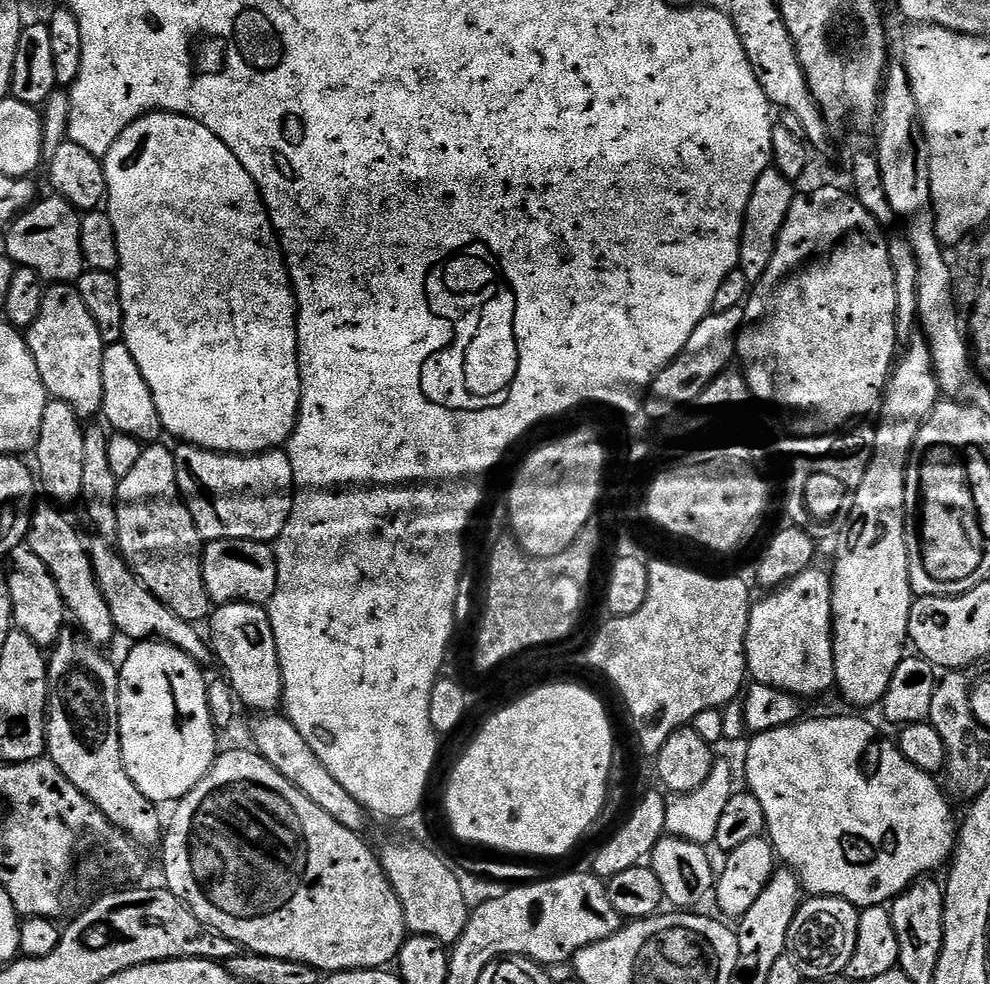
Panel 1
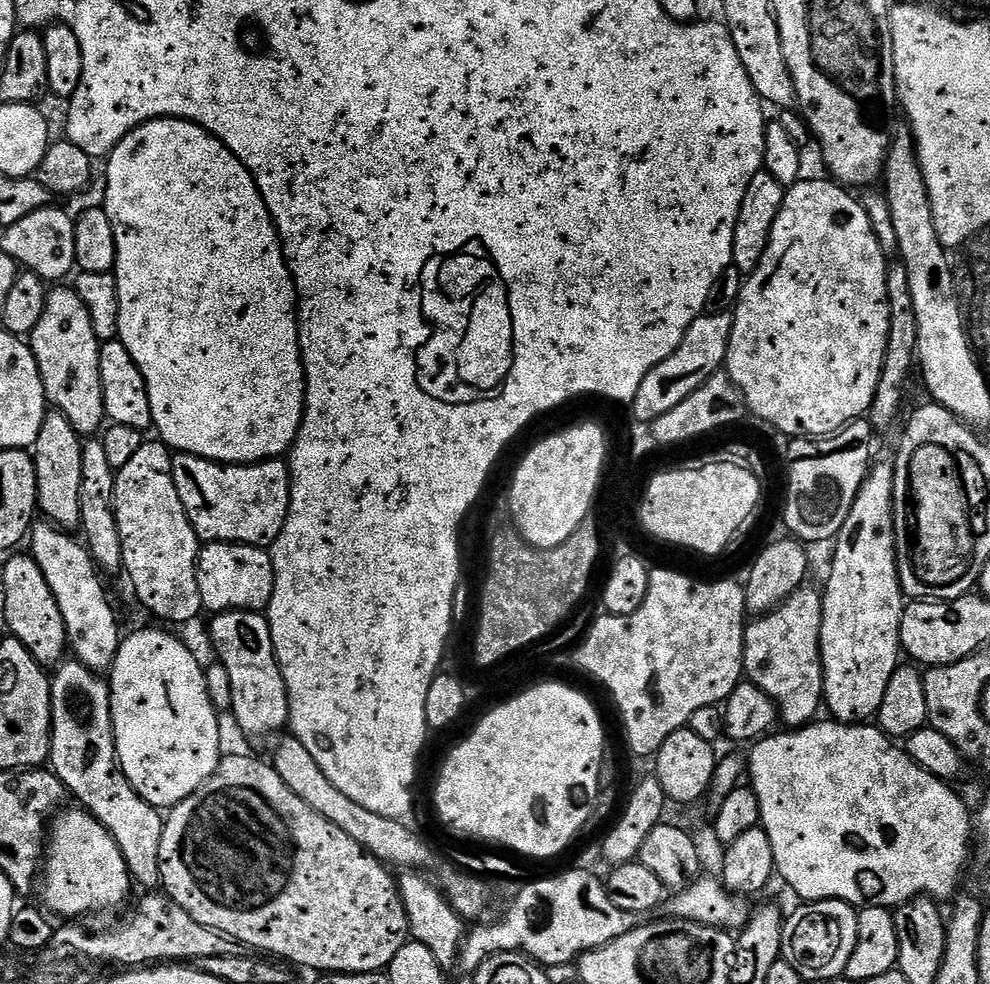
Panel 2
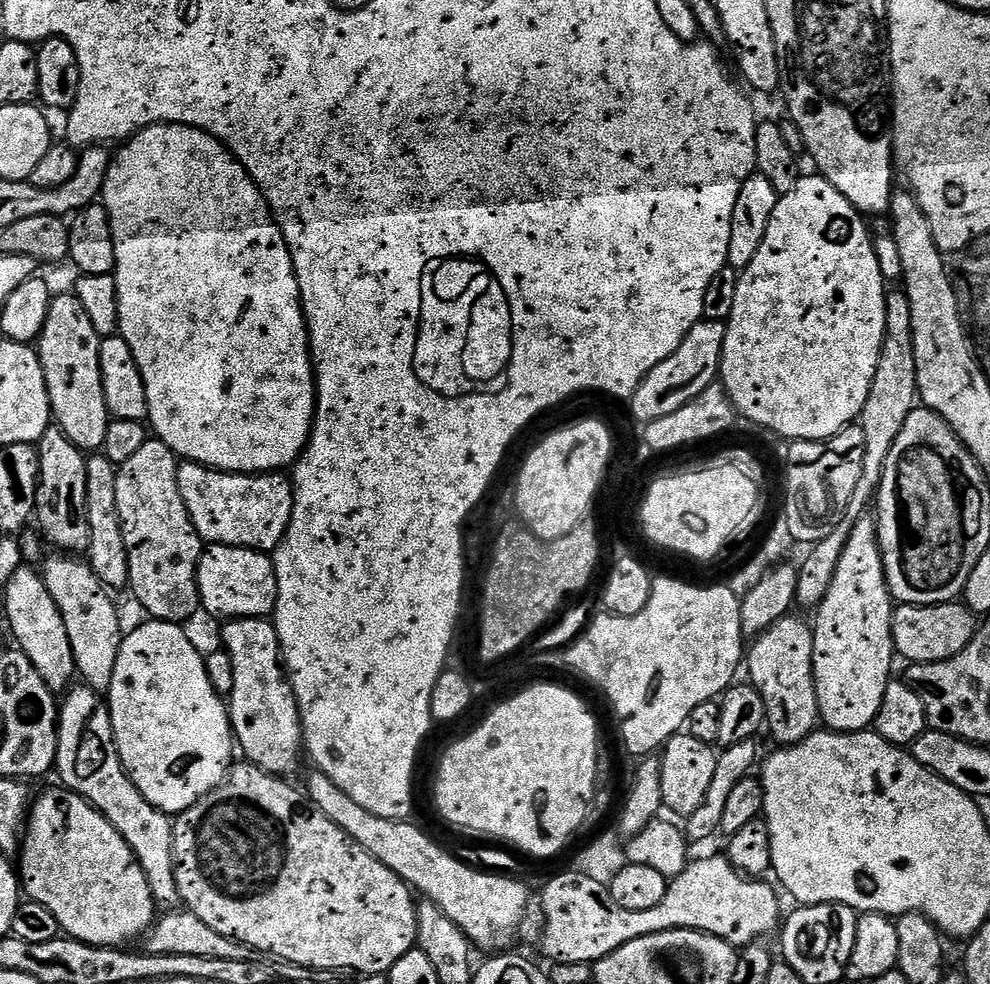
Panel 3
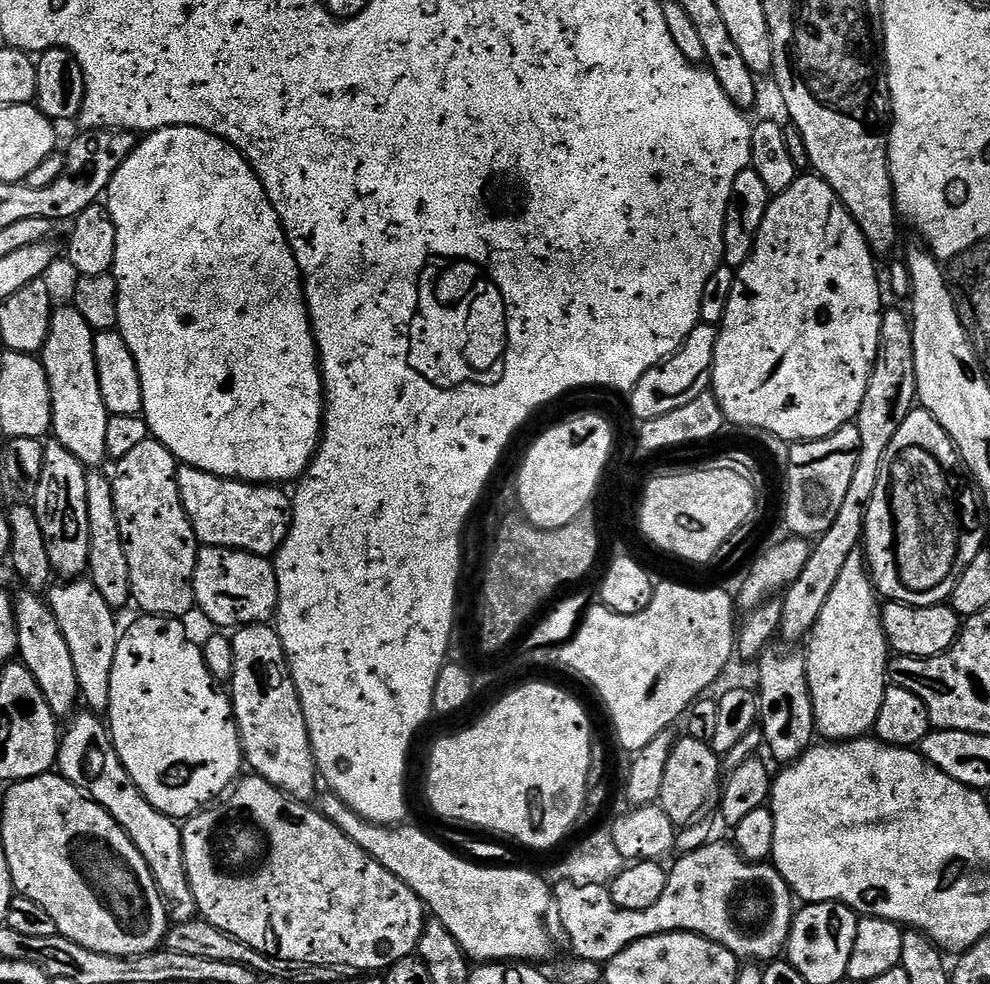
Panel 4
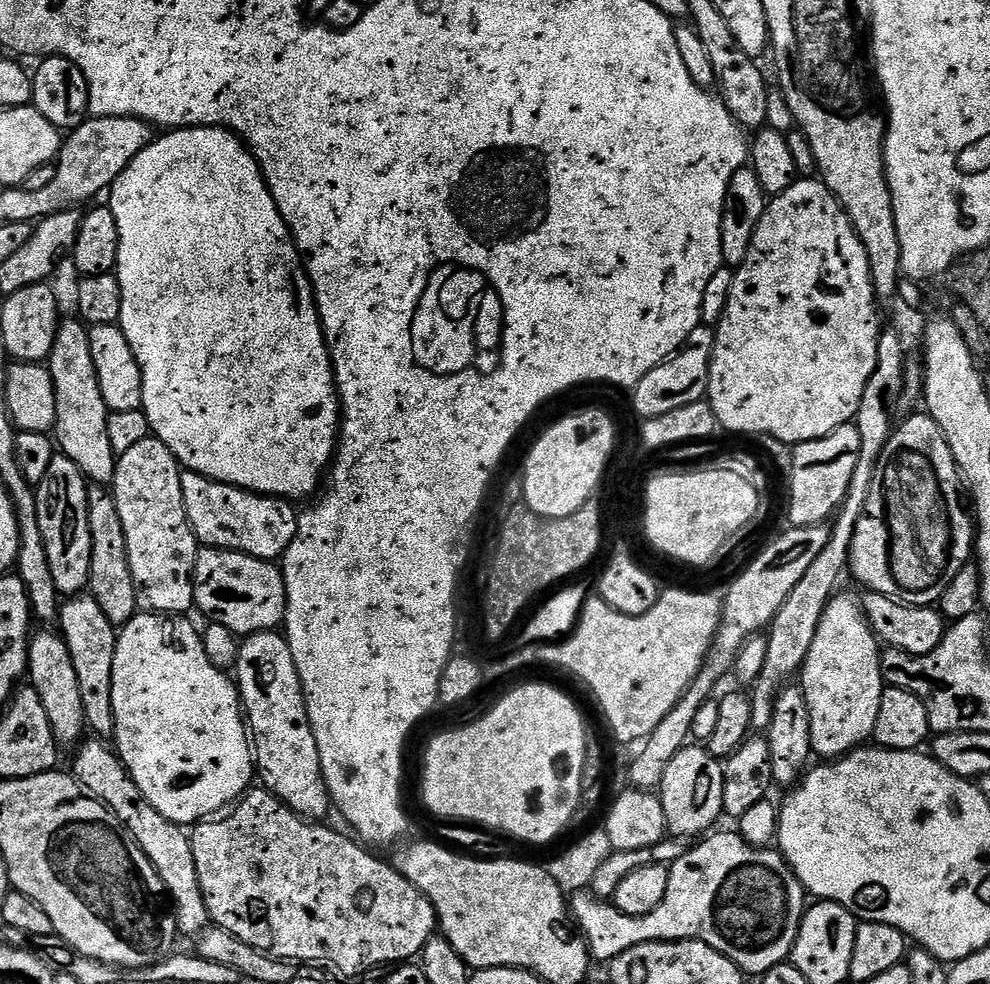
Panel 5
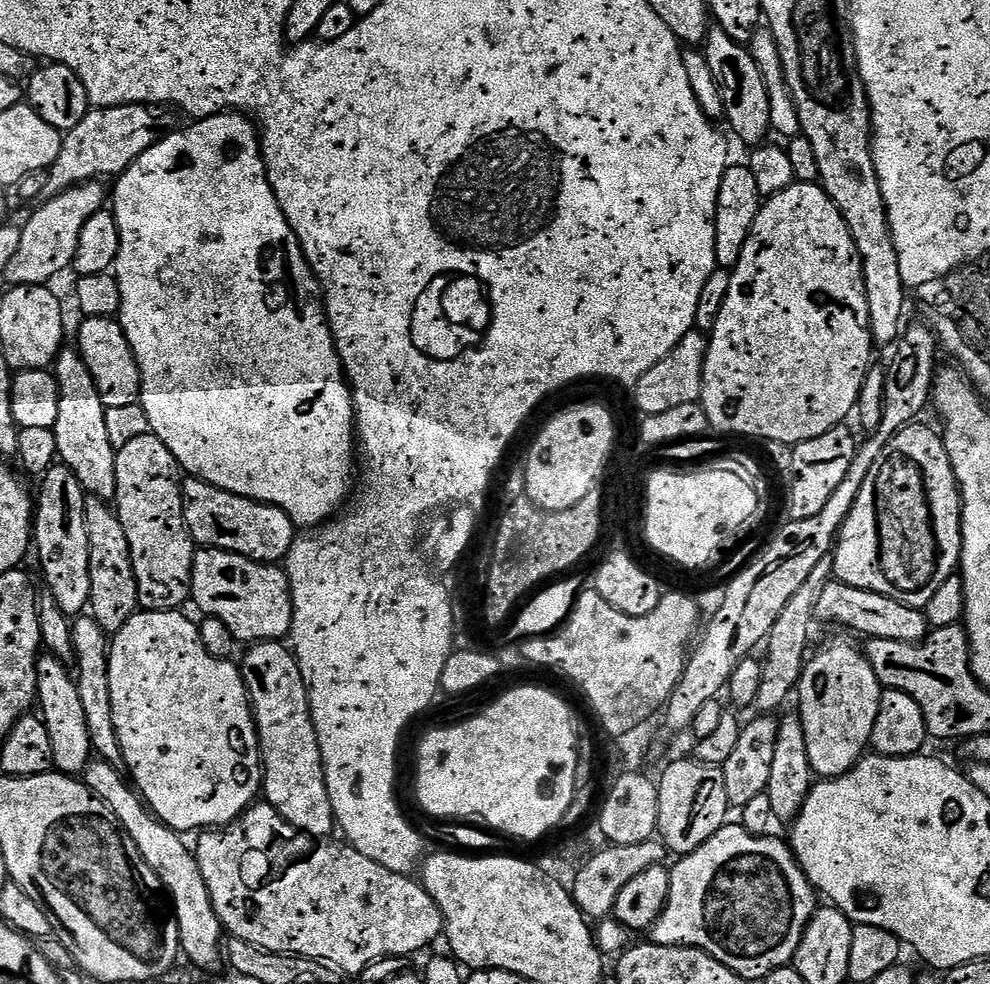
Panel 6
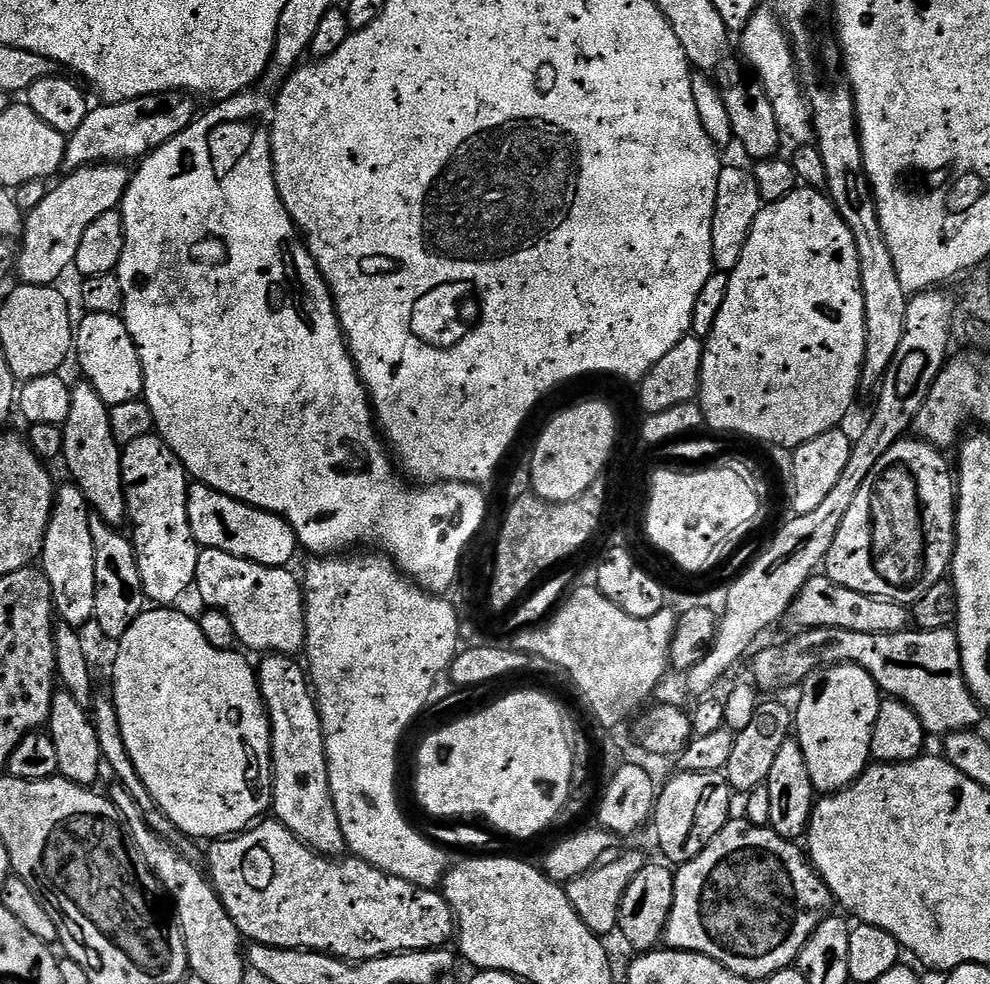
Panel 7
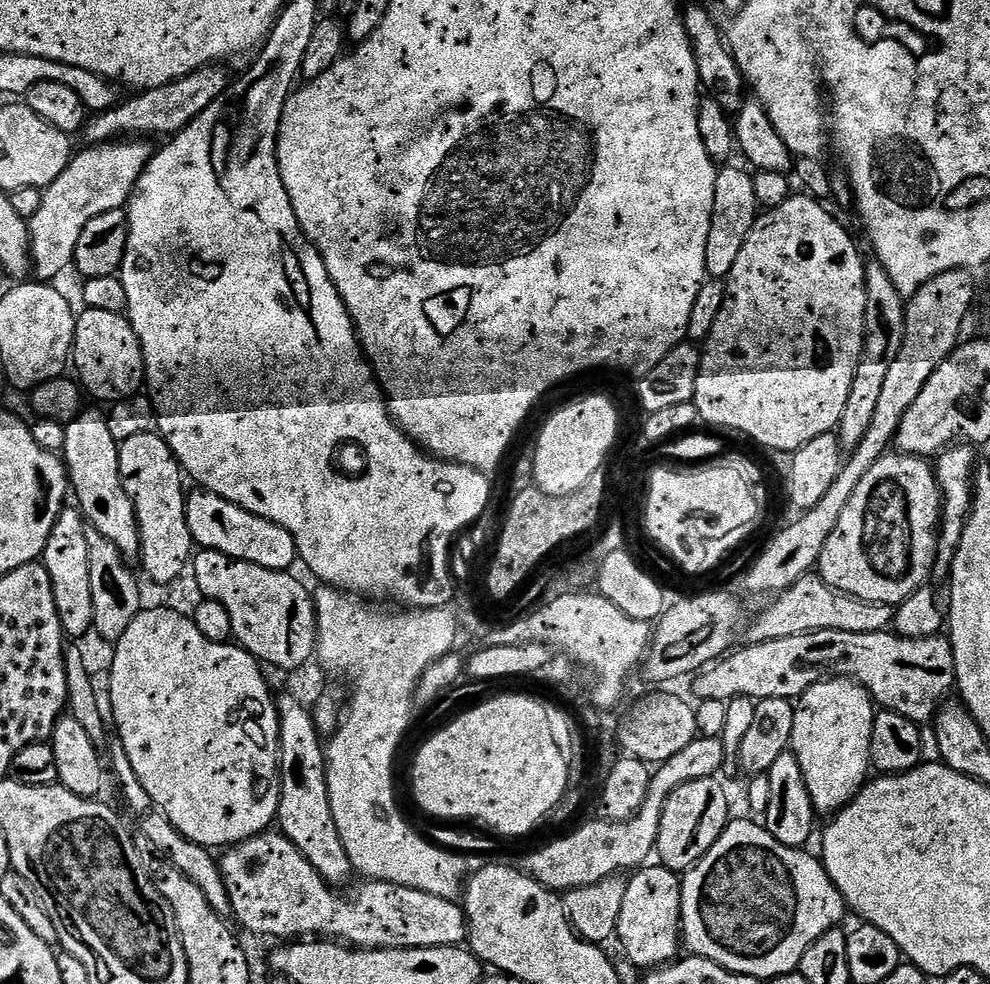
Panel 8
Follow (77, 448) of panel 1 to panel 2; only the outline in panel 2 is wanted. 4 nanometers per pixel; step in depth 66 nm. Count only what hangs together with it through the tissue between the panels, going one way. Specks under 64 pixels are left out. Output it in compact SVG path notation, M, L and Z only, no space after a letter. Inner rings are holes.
M49 411L34 445L36 461L36 503L45 521L64 530L80 528L78 493L82 491L82 454L84 444L79 433L60 412Z

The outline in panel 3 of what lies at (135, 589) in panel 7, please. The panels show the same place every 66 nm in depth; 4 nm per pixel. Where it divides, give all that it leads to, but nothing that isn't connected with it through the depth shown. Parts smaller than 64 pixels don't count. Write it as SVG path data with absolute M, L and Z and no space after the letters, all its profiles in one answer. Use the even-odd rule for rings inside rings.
M92 454L87 457L86 466L86 514L88 515L88 546L86 549L87 563L91 564L94 574L104 584L105 589L128 588L128 555L122 538L122 528L118 518L118 490L116 489L117 465L102 454Z

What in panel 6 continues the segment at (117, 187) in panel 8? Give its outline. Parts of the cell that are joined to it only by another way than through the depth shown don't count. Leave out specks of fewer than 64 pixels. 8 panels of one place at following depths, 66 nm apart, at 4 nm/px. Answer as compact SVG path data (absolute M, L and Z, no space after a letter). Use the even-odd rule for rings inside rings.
M89 182L57 192L51 198L45 199L40 209L22 224L22 243L14 258L10 258L10 266L6 273L9 285L42 284L55 278L59 272L69 271L72 260L78 250L78 234L82 234L82 226L94 218L94 214L105 211L106 192L104 196L103 183Z

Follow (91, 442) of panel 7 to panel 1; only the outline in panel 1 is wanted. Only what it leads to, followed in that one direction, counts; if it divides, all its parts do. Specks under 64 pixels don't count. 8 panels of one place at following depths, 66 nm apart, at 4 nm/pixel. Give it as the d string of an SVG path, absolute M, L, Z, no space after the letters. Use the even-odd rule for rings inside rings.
M52 282L45 287L42 310L38 310L38 318L27 328L26 339L51 399L66 402L81 418L95 412L97 415L103 409L102 354L106 345L76 287L68 282Z

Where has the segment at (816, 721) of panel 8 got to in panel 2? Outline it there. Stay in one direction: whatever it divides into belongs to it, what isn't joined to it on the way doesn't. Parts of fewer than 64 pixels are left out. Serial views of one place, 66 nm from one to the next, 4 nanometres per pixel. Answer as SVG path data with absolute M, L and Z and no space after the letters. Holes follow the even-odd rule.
M891 463L871 465L864 485L854 498L854 506L834 541L836 553L828 572L828 589L823 589L822 638L820 653L824 659L824 704L832 711L831 719L842 724L868 722L879 713L886 686L901 667L900 627L906 597L900 585L896 561L896 524L892 513L894 467Z

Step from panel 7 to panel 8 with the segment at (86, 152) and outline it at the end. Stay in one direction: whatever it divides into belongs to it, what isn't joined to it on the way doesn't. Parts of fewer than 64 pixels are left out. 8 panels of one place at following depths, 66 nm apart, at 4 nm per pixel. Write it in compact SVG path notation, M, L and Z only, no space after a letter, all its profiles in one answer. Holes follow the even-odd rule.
M209 66L191 72L180 80L174 80L171 84L163 84L157 88L149 88L139 94L125 99L115 108L107 108L105 112L97 112L87 121L89 145L106 144L117 138L153 138L152 136L164 136L171 138L181 132L202 110L206 110L219 96L230 86L230 79L223 72L223 67Z

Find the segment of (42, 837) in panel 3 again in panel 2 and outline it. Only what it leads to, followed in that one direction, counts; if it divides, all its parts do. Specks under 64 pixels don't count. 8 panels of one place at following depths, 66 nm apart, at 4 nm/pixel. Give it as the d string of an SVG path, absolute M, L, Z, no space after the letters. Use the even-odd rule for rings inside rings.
M80 806L75 807L50 824L46 863L43 865L47 907L60 916L72 916L68 918L83 918L89 913L104 914L109 910L123 909L132 892L132 884L134 888L132 869L128 867L116 839L93 818L91 812Z

